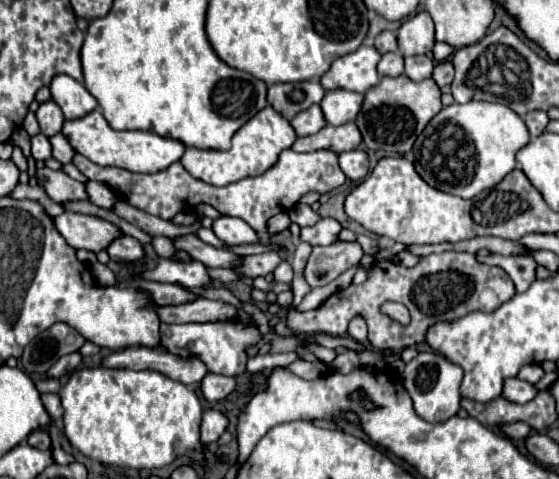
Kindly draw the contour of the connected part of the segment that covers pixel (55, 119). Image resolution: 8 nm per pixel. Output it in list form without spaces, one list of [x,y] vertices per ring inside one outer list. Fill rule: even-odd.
[[[55,101],[41,103],[35,115],[37,115],[37,121],[39,121],[41,133],[47,135],[47,137],[59,133],[61,127],[63,127],[63,121],[65,121],[65,117],[63,117],[63,113],[61,113],[61,109]]]

